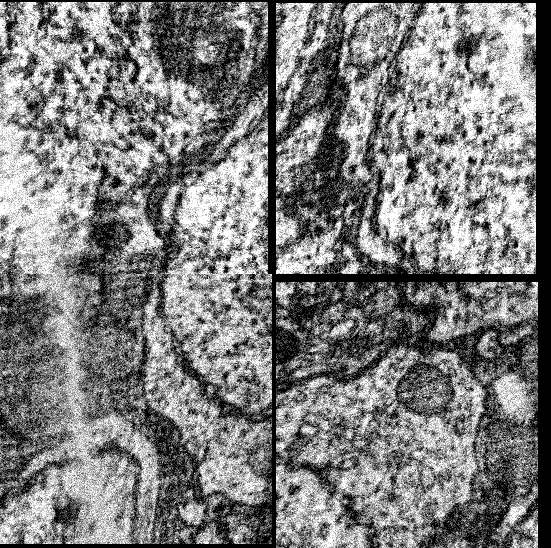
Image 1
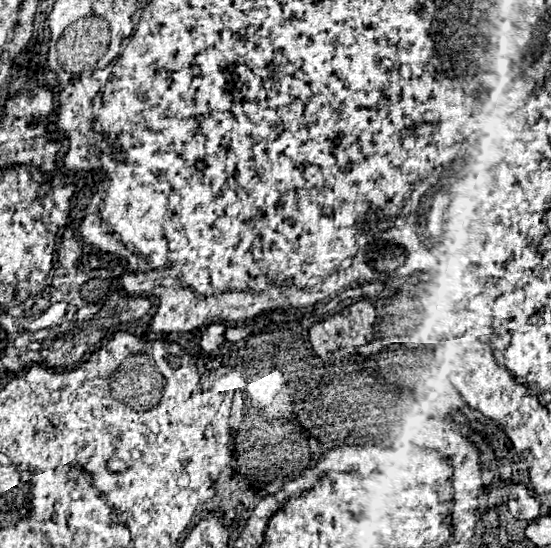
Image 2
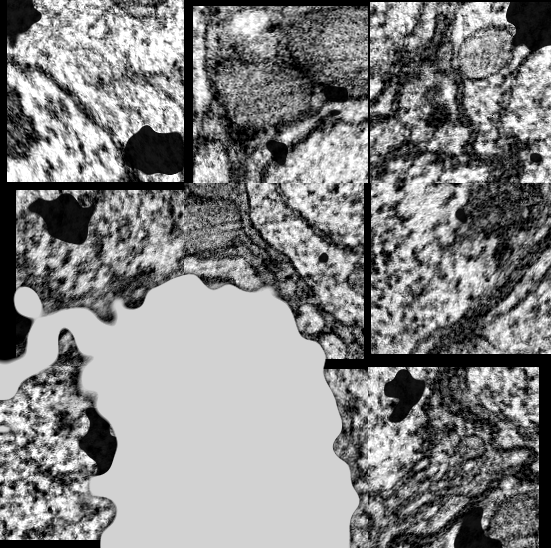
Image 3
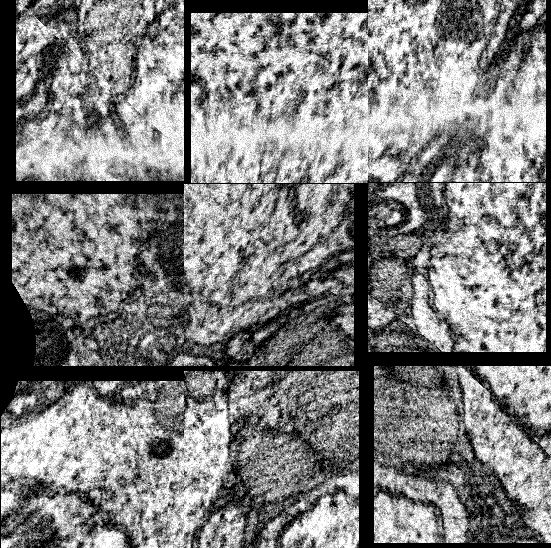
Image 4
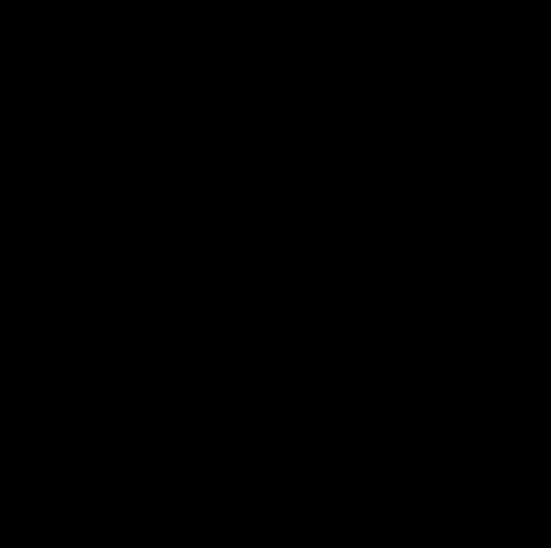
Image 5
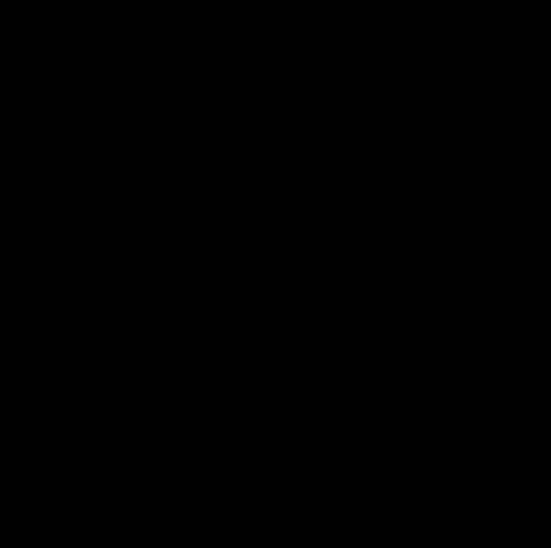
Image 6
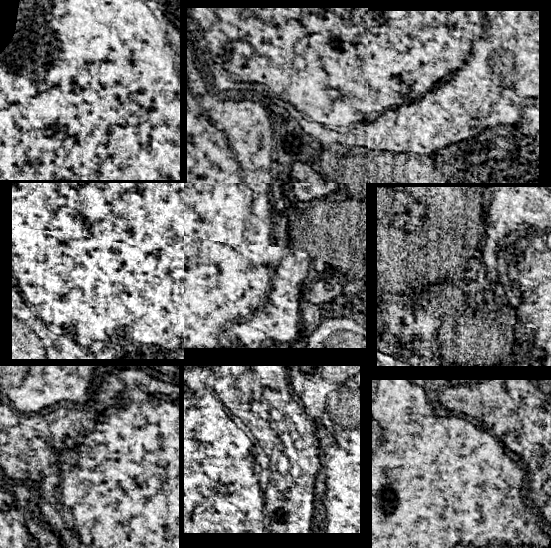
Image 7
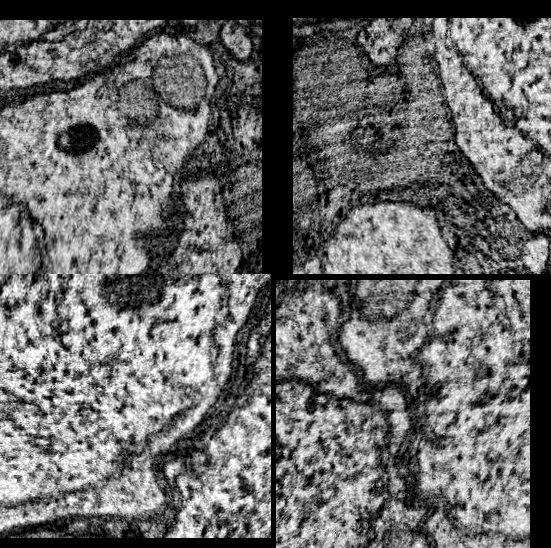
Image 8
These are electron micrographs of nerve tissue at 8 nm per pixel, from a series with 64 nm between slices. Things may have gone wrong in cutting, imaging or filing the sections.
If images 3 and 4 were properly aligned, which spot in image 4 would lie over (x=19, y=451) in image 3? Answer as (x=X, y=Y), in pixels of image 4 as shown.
(x=205, y=118)

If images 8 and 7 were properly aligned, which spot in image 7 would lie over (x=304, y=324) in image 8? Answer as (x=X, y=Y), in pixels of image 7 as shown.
(x=4, y=429)

